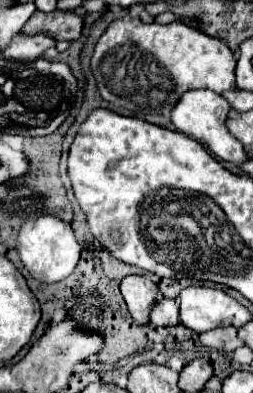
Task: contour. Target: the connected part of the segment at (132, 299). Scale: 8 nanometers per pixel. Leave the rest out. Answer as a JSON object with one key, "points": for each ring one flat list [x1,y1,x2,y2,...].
{"points":[[130,275,130,277,122,279,120,291,122,291,122,297,124,297,128,311,134,317,134,321,140,325,148,323,150,311,156,303,156,295,158,295,156,283,150,281,148,277]]}

